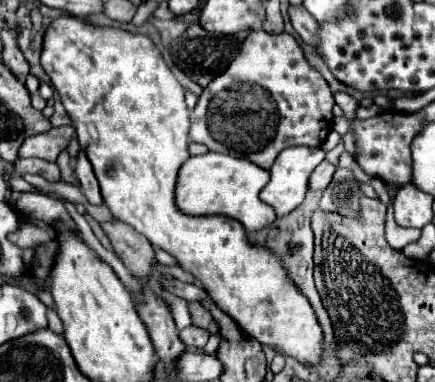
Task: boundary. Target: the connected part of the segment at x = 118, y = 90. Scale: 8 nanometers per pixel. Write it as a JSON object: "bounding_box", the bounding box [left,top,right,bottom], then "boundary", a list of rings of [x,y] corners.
{"bounding_box":[41,16,323,366],"boundary":[[[61,16],[57,18],[51,28],[45,32],[45,42],[43,42],[43,52],[41,52],[41,66],[43,70],[51,76],[51,82],[55,86],[55,90],[59,92],[61,96],[61,102],[65,106],[65,110],[69,112],[73,124],[75,124],[75,130],[77,130],[77,138],[79,138],[79,144],[81,148],[87,152],[91,164],[93,164],[93,170],[95,170],[95,176],[101,184],[101,196],[103,196],[103,204],[111,210],[111,214],[127,224],[131,224],[139,234],[143,234],[153,246],[169,252],[177,264],[189,272],[203,288],[205,292],[209,294],[209,298],[233,320],[239,324],[239,328],[243,332],[247,332],[251,338],[255,338],[257,342],[265,344],[265,346],[271,346],[275,348],[277,352],[281,354],[287,354],[291,358],[295,358],[299,364],[303,366],[317,366],[321,362],[321,356],[323,356],[323,330],[319,328],[319,320],[307,300],[307,296],[303,296],[299,292],[299,288],[295,288],[287,276],[287,272],[283,272],[283,264],[279,264],[279,256],[273,256],[271,250],[267,250],[265,246],[257,246],[257,244],[251,244],[249,238],[247,238],[247,232],[243,228],[243,224],[239,224],[237,220],[231,220],[229,216],[187,216],[183,214],[177,204],[175,204],[175,184],[177,184],[177,172],[181,168],[181,164],[189,158],[189,138],[187,138],[187,132],[189,132],[189,110],[187,110],[187,104],[185,104],[185,92],[181,88],[181,84],[175,80],[173,72],[167,68],[167,64],[163,62],[157,46],[143,34],[133,34],[133,32],[123,32],[119,28],[95,28],[87,22],[83,22],[81,18],[75,18],[75,16]]]}

